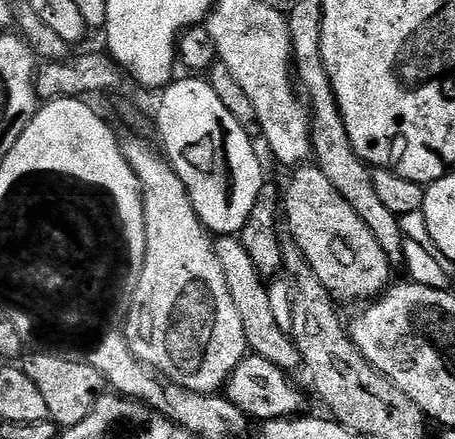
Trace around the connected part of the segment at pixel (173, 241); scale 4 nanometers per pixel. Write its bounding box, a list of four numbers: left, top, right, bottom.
[121,139,249,393]

